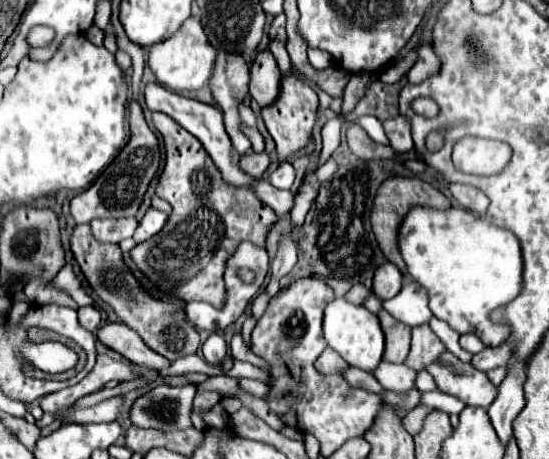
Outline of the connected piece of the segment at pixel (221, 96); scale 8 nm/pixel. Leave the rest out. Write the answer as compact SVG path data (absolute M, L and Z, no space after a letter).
M220 52L210 78L210 90L214 100L224 112L226 132L238 154L246 154L252 148L248 136L240 128L242 118L238 110L242 100L248 96L248 82L250 82L250 70L242 60L242 56Z

